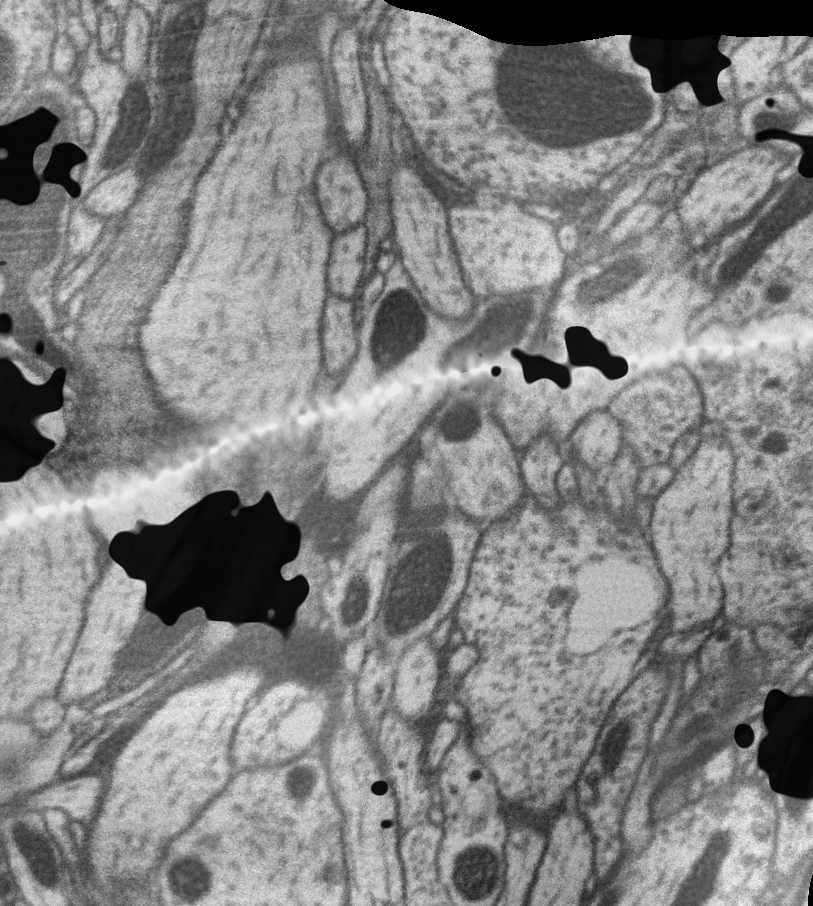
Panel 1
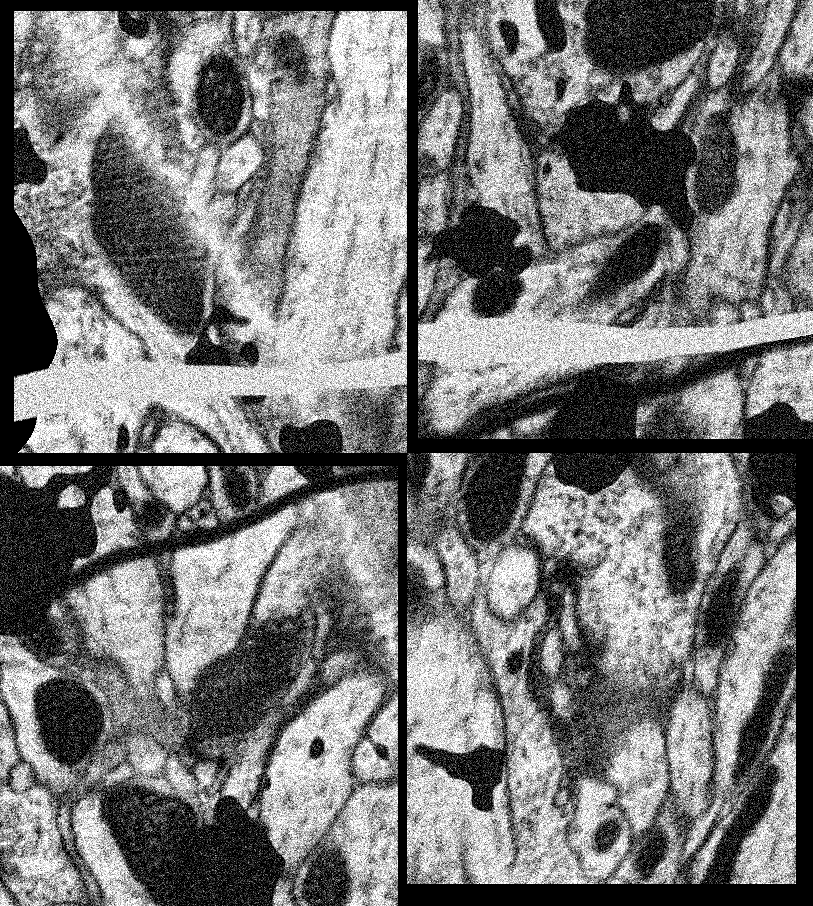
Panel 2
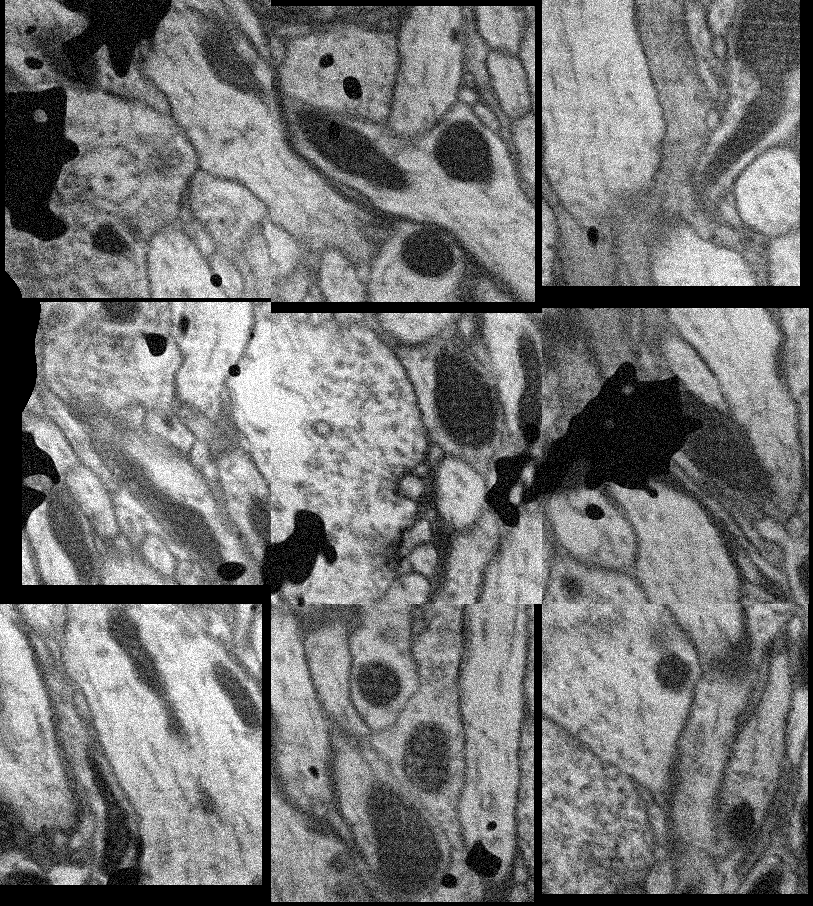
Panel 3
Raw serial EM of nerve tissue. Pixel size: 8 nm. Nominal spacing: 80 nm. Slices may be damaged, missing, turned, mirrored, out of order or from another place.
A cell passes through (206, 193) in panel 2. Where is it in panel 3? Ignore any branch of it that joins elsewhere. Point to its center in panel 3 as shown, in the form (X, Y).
(720, 10)

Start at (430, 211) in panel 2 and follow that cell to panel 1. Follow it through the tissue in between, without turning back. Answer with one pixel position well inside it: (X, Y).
(347, 271)

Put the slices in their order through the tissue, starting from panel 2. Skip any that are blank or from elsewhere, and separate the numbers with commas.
2, 3, 1

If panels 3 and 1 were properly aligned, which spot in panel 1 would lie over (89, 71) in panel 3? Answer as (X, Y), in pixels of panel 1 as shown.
(767, 289)

